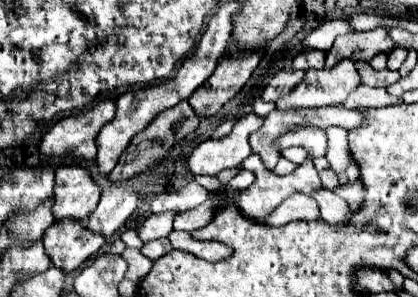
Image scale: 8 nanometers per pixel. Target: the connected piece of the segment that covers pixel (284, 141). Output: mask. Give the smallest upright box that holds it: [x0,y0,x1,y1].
[275,127,327,157]

